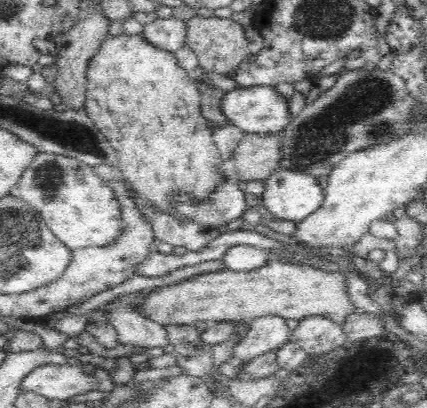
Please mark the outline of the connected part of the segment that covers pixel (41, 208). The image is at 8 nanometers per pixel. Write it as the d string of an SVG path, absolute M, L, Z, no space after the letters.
M41 153L23 174L19 194L41 214L55 233L72 251L89 247L111 246L120 241L128 224L117 191L95 170L66 156Z

